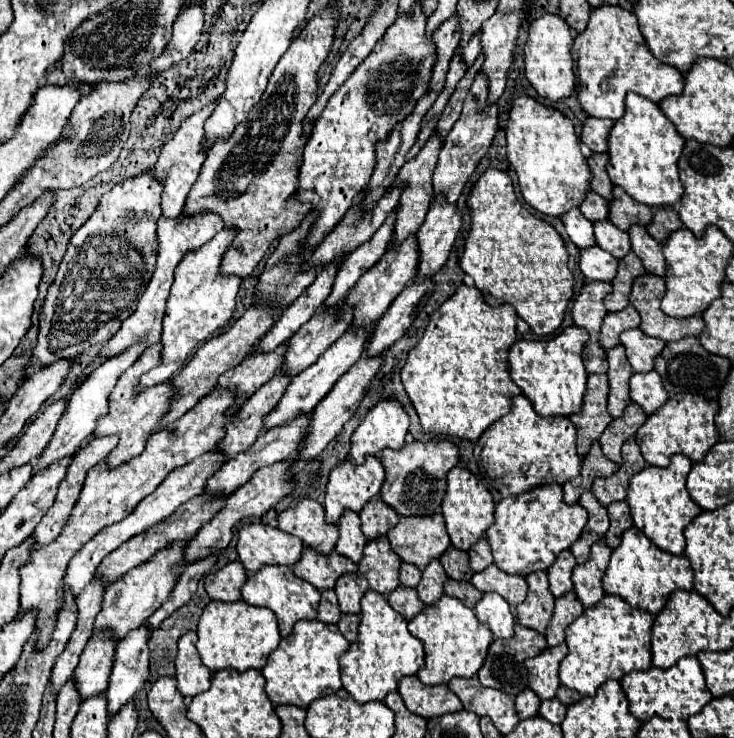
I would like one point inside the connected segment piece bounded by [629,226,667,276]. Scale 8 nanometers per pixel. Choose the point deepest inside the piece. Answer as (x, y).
(649, 250)

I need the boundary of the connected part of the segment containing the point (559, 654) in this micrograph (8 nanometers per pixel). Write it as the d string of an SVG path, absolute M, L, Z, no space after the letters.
M567 644L547 648L535 658L527 658L525 666L529 670L529 688L537 692L541 700L555 698L559 688L559 664L567 656Z

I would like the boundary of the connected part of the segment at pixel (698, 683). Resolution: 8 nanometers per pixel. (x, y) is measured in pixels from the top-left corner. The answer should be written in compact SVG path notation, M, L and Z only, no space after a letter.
M685 656L673 668L667 668L667 670L653 666L645 672L629 672L621 680L621 686L629 700L629 712L641 722L645 722L653 716L687 720L689 716L699 714L703 710L703 706L713 698L705 686L703 668L695 656Z

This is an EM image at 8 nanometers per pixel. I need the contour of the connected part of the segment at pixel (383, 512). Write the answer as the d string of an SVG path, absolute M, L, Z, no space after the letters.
M371 500L371 504L367 504L361 510L359 518L361 518L361 530L367 536L367 540L385 536L399 522L397 512L393 512L393 508L389 508L381 500Z

